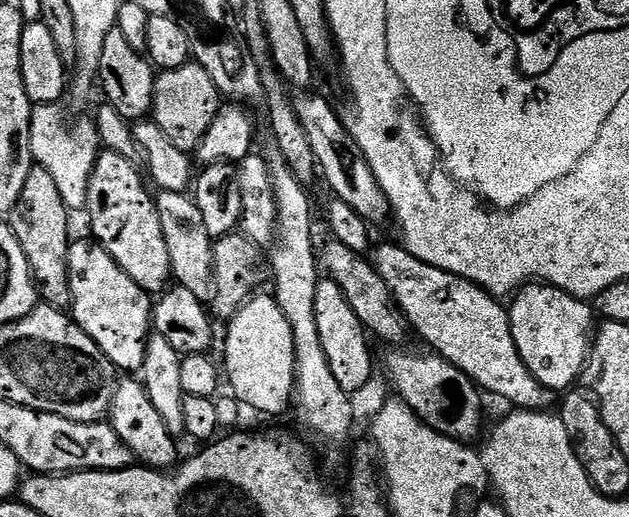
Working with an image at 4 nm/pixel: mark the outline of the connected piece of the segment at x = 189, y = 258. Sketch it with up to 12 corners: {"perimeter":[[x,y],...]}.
{"perimeter":[[182,191],[154,196],[174,282],[206,300],[213,241]]}

